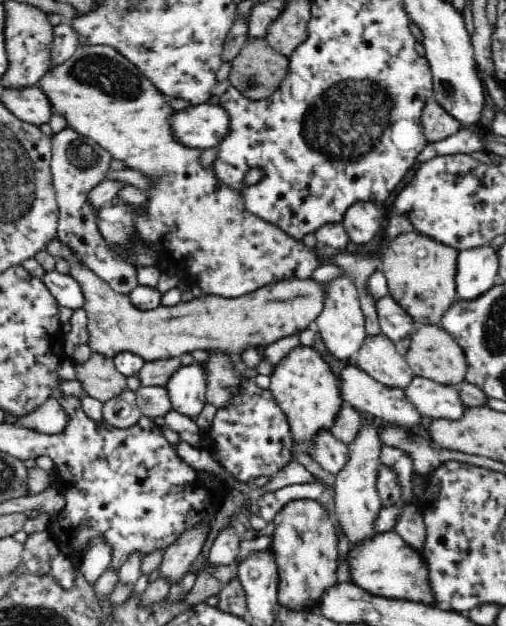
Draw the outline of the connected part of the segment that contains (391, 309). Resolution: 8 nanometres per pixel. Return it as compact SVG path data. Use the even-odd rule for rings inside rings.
M390 294L376 301L377 317L381 332L392 339L394 344L400 339L412 336L413 318L391 297Z

